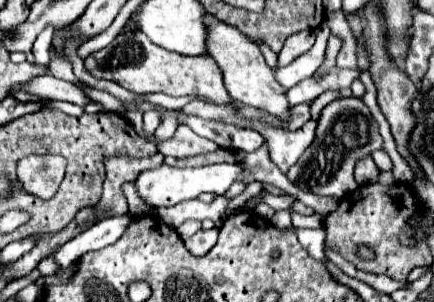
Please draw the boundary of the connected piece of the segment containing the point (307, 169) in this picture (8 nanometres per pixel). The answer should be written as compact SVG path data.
M353 95L337 97L323 107L319 115L319 125L315 129L315 139L299 157L299 161L287 171L287 179L299 189L311 191L315 195L345 197L359 187L353 179L357 161L375 149L381 149L379 123L373 119L367 105Z

